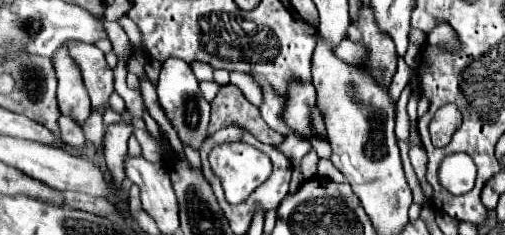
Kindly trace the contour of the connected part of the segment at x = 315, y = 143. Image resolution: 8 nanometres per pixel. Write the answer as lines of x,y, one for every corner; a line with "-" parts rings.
308,137
307,139
311,143
311,147
317,152
319,158
330,158
331,147
327,141
315,139
315,137

